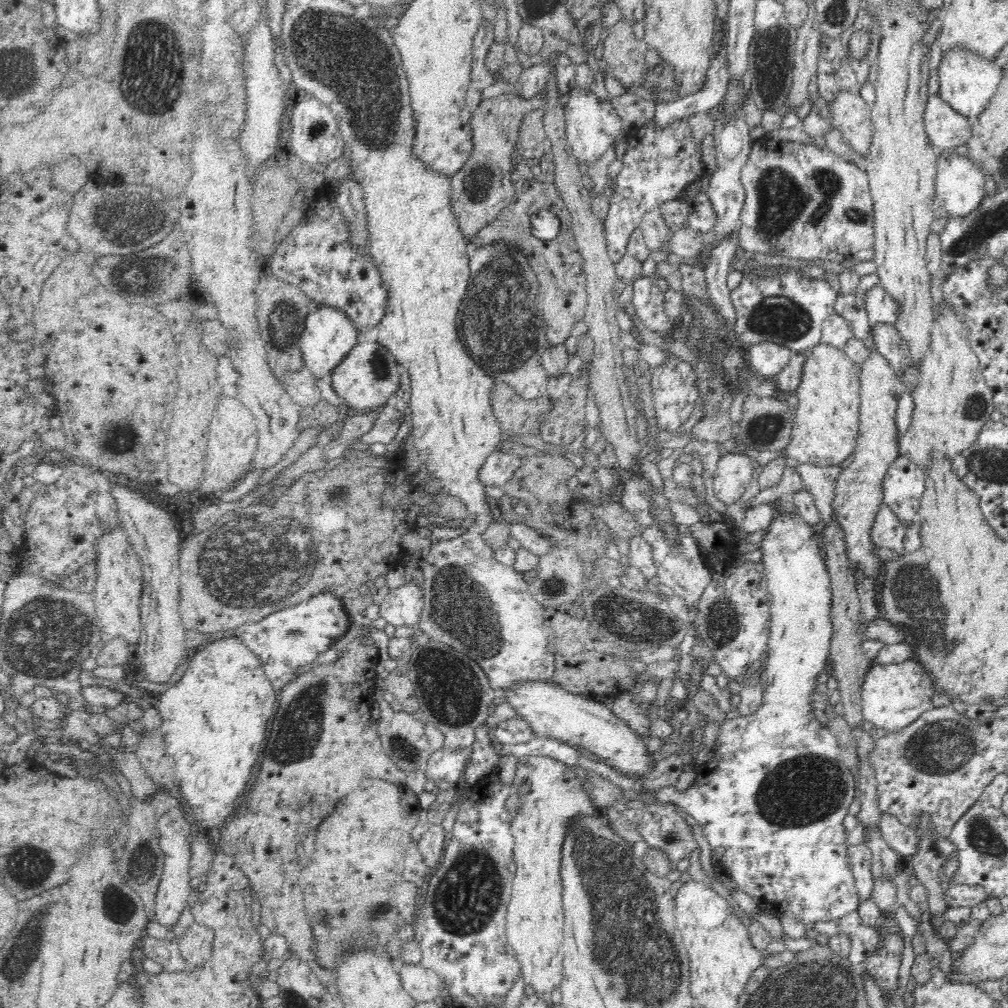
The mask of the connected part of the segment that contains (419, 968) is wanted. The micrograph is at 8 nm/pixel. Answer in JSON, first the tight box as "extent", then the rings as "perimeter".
{"extent":[399,963,440,1000],"perimeter":[[[405,963],[399,970],[400,980],[406,992],[415,1000],[432,1000],[440,994],[438,975],[421,964]]]}

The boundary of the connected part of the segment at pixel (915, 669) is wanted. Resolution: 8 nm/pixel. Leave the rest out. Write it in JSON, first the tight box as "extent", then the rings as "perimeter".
{"extent":[861,658,936,732],"perimeter":[[[914,658],[898,664],[873,663],[861,686],[861,713],[869,728],[900,732],[933,707],[932,695],[936,685],[926,669]]]}

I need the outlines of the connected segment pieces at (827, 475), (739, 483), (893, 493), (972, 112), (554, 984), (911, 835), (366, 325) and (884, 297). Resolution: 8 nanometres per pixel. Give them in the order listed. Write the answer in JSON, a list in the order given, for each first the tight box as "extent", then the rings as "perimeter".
[{"extent":[796,463,843,528],"perimeter":[[[810,463],[797,464],[796,470],[819,510],[823,523],[821,527],[828,528],[834,520],[830,507],[830,502],[834,498],[834,482],[843,470],[839,465],[826,467]]]},{"extent":[713,455,752,506],"perimeter":[[[721,455],[713,473],[714,499],[724,506],[732,506],[746,492],[752,480],[752,460],[748,455]]]},{"extent":[882,455,927,528],"perimeter":[[[904,455],[890,465],[882,481],[883,503],[902,521],[905,528],[912,525],[912,518],[920,508],[926,490],[927,475],[916,463]]]},{"extent":[937,49,1003,122],"perimeter":[[[966,49],[948,51],[937,69],[940,81],[939,97],[970,122],[976,121],[978,116],[984,112],[1003,75],[1003,63],[983,59],[982,56],[976,56]]]},{"extent":[506,756,598,996],"perimeter":[[[542,756],[520,757],[518,773],[511,791],[520,795],[522,808],[511,820],[511,831],[514,833],[514,863],[513,889],[506,914],[506,938],[512,951],[514,960],[518,961],[524,986],[530,986],[534,994],[542,996],[550,994],[558,988],[563,979],[563,910],[562,910],[562,881],[560,878],[560,850],[566,824],[574,818],[581,818],[582,814],[598,815],[594,810],[591,798],[584,788],[583,780],[579,779],[572,768],[567,768],[559,761]]]},{"extent":[879,814,921,856],"perimeter":[[[882,814],[879,824],[882,838],[888,846],[903,856],[914,856],[921,841],[916,830],[902,825],[894,816]]]},{"extent":[265,183,390,333],"perimeter":[[[325,183],[322,188],[316,190],[313,205],[312,215],[306,214],[306,220],[295,226],[284,240],[279,244],[271,245],[271,253],[265,262],[279,280],[299,286],[310,298],[313,307],[333,308],[342,312],[350,320],[350,323],[354,324],[358,332],[367,333],[377,327],[382,322],[382,318],[386,316],[388,296],[390,296],[388,284],[382,280],[378,266],[372,261],[367,247],[360,249],[352,242],[349,225],[345,222],[345,217],[335,201],[334,190],[331,190],[329,183]]]},{"extent":[865,285,900,328],"perimeter":[[[878,285],[868,290],[865,300],[871,328],[880,324],[890,324],[896,327],[898,316],[900,316],[900,305],[884,289]]]}]

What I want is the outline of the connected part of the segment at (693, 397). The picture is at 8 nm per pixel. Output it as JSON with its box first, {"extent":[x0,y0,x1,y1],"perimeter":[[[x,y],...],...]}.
{"extent":[651,355,698,430],"perimeter":[[[670,355],[663,365],[653,368],[651,374],[656,420],[658,420],[660,426],[664,426],[668,430],[676,430],[690,418],[696,400],[698,400],[697,375],[692,369],[692,365],[688,362],[680,361],[673,355]]]}

